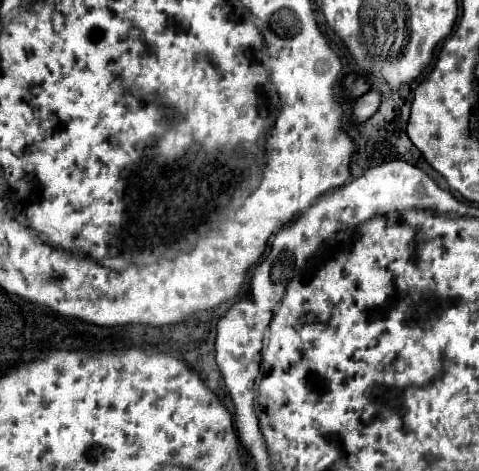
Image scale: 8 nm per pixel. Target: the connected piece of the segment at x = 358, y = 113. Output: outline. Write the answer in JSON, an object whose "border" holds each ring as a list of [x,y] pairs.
{"border":[[[372,89],[366,95],[358,97],[356,103],[354,103],[354,121],[362,123],[368,117],[372,117],[378,111],[378,107],[380,107],[380,99],[382,99],[382,95],[376,89]]]}

